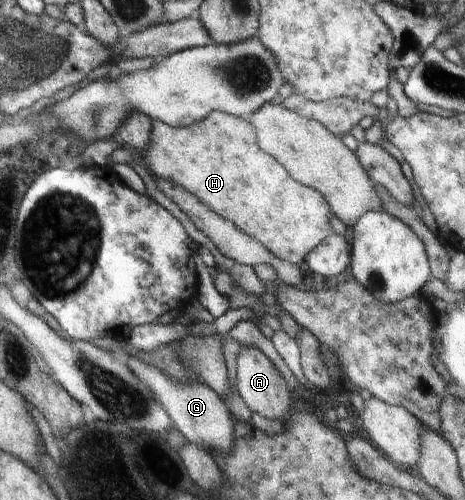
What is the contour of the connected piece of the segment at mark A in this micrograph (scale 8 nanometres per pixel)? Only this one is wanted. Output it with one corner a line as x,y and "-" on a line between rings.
246,346
244,350
239,352
236,363
236,374
238,376
234,383
240,397
244,399
250,411
256,412
264,418
282,418
285,423
288,422
290,406
292,406
290,403
294,394
290,391
290,386
284,380
284,374
280,374
276,364
262,350
250,348
250,346

